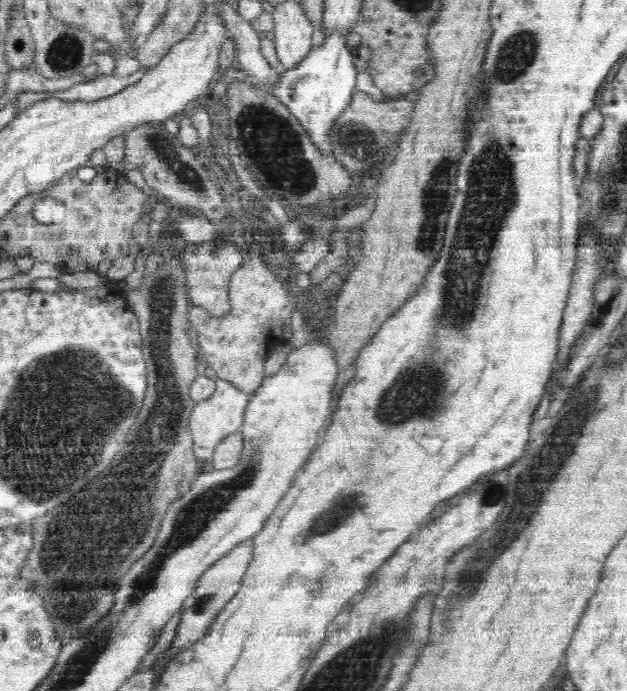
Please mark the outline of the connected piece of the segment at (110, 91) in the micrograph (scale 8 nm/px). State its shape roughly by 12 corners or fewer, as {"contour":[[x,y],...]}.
{"contour":[[139,70],[127,78],[92,77],[60,91],[68,105],[95,104],[137,84]]}

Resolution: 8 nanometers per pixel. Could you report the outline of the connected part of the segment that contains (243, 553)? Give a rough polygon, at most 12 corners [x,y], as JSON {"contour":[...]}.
{"contour":[[251,540],[216,562],[181,606],[173,646],[204,636],[240,590]]}

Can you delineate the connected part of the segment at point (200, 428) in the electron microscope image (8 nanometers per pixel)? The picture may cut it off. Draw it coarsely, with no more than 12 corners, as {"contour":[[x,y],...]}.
{"contour":[[218,378],[192,410],[196,462],[211,462],[242,428],[249,393]]}

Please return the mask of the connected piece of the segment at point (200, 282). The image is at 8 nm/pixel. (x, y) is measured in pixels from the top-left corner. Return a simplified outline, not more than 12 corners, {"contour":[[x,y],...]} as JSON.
{"contour":[[222,240],[188,244],[191,304],[229,311],[242,254]]}

